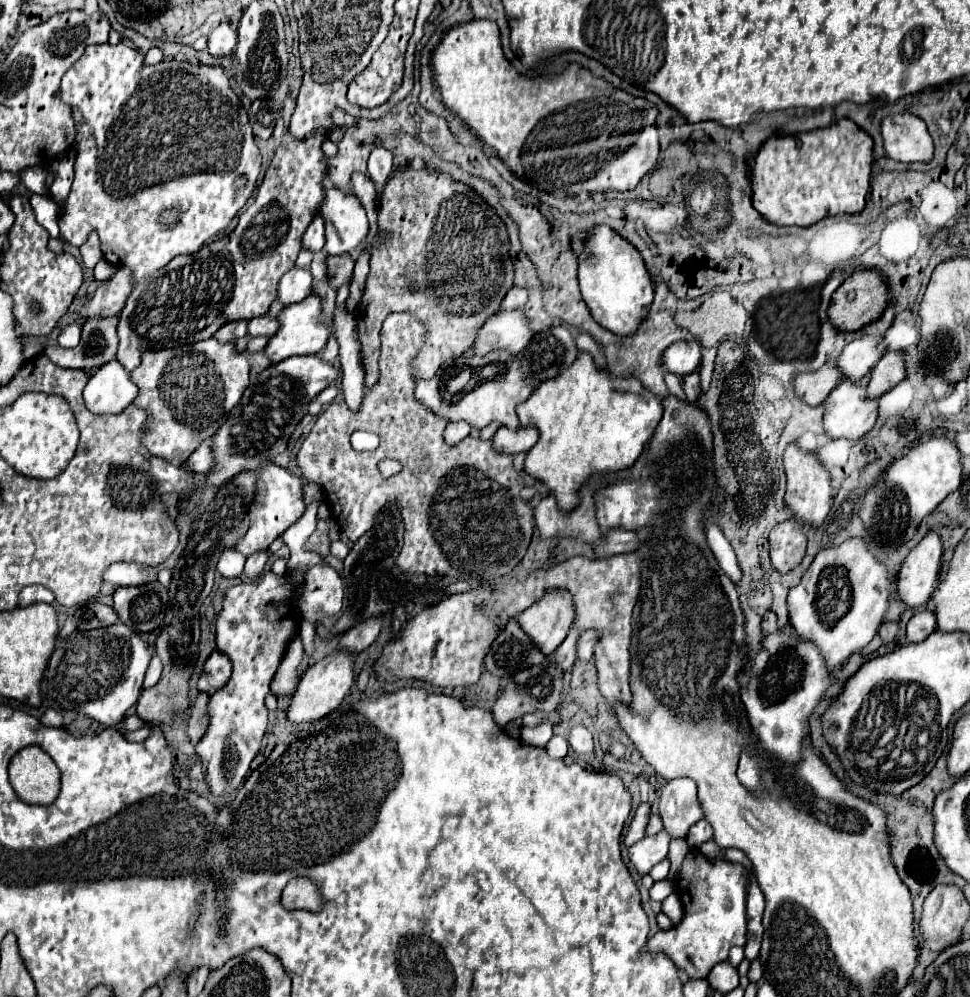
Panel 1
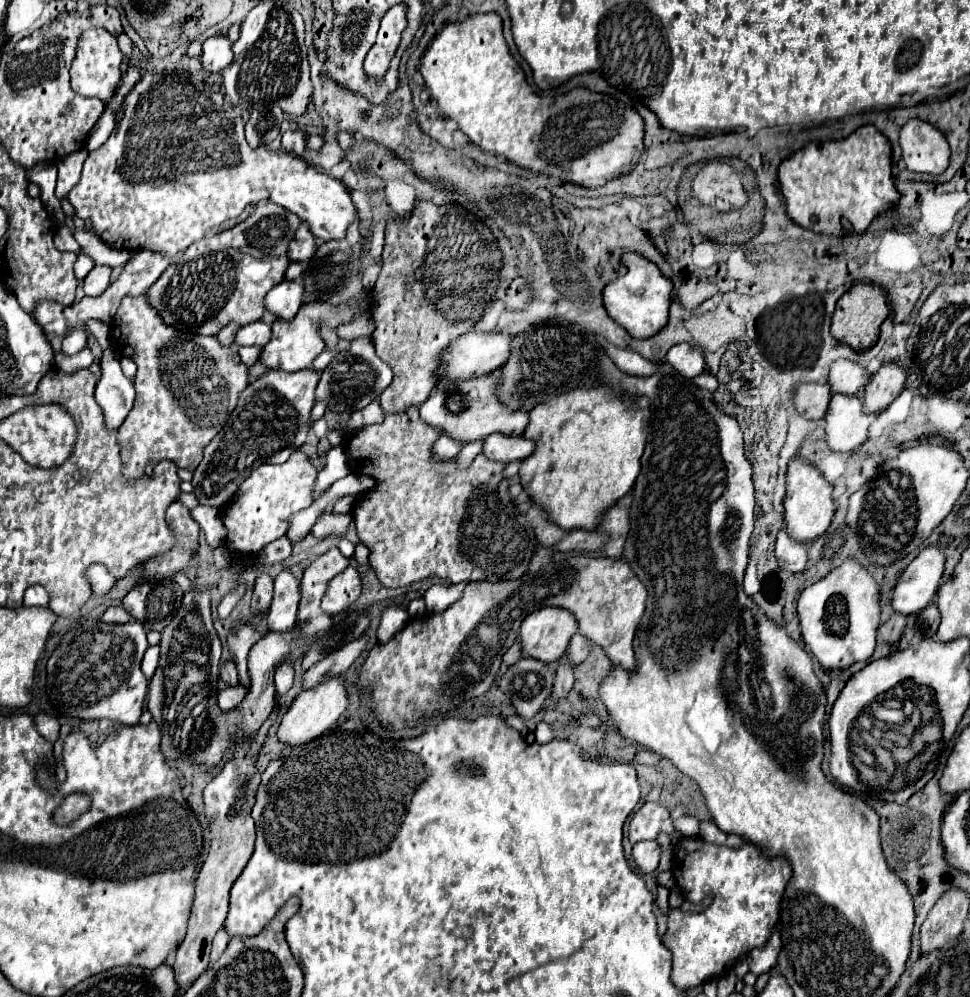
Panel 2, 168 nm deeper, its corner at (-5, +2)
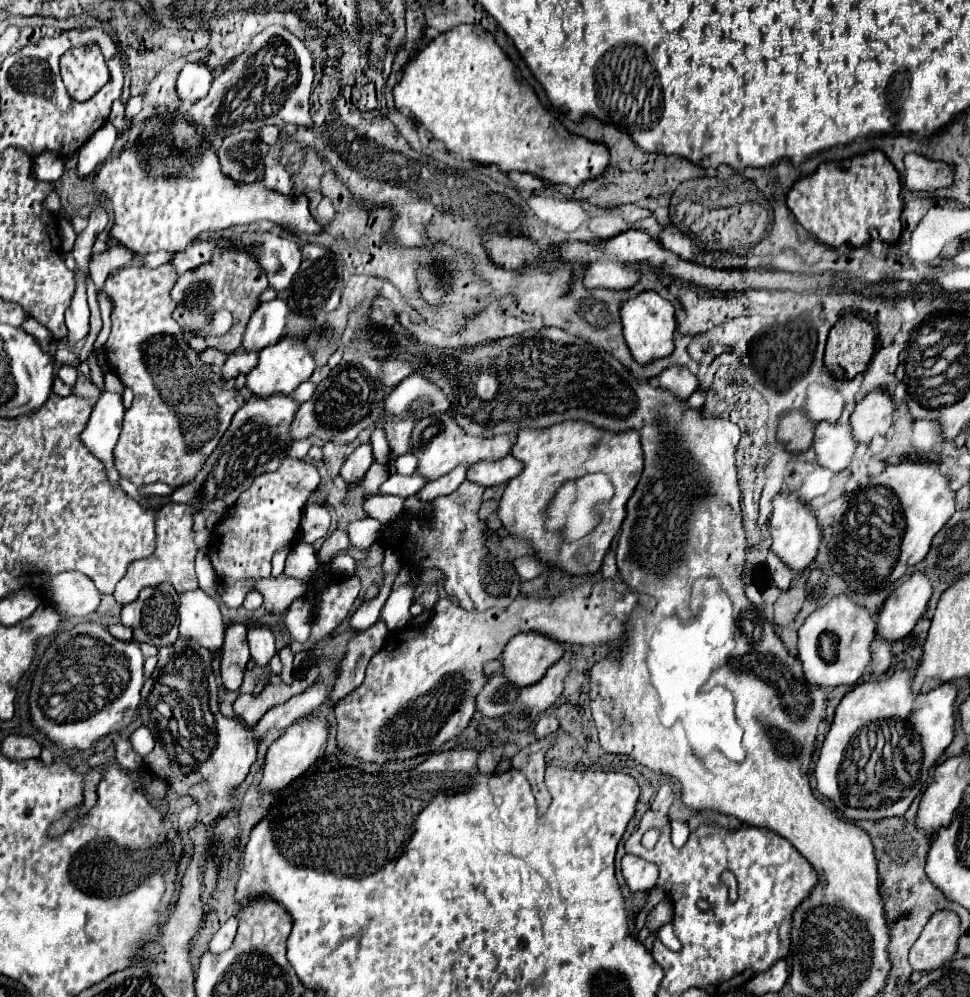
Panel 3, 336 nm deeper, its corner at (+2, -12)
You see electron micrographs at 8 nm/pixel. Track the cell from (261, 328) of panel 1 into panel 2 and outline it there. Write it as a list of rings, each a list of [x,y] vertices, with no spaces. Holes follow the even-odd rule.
[[[253,322],[247,326],[241,326],[237,336],[235,336],[235,344],[237,346],[265,346],[271,338],[271,326],[267,326],[265,322]]]

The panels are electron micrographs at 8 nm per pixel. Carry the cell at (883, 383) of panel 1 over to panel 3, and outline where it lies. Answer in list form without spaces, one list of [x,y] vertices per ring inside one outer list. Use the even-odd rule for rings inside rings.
[[[874,390],[866,394],[850,416],[850,426],[858,442],[870,442],[876,434],[884,436],[892,424],[894,402],[886,390]]]

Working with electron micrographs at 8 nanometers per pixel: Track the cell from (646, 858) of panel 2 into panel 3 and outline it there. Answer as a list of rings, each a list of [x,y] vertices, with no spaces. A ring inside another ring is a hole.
[[[626,854],[622,858],[622,876],[632,892],[648,892],[656,884],[658,868],[640,856]]]

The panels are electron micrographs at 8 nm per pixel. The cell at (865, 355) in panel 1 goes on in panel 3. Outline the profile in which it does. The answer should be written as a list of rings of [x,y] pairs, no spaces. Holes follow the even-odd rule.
[[[812,384],[808,388],[808,398],[804,412],[812,422],[836,422],[844,410],[844,398],[840,390],[834,386],[824,386],[824,384]]]

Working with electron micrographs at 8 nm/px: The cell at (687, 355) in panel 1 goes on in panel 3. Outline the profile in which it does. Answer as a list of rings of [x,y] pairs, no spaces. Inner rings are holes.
[[[670,366],[658,378],[662,388],[674,392],[682,400],[686,400],[698,388],[696,376],[686,366]]]

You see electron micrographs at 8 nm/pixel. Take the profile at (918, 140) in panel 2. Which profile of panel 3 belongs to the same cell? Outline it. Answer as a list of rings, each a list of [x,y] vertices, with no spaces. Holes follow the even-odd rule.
[[[918,154],[904,156],[904,184],[910,190],[938,190],[952,184],[952,168],[946,162],[936,162]]]

